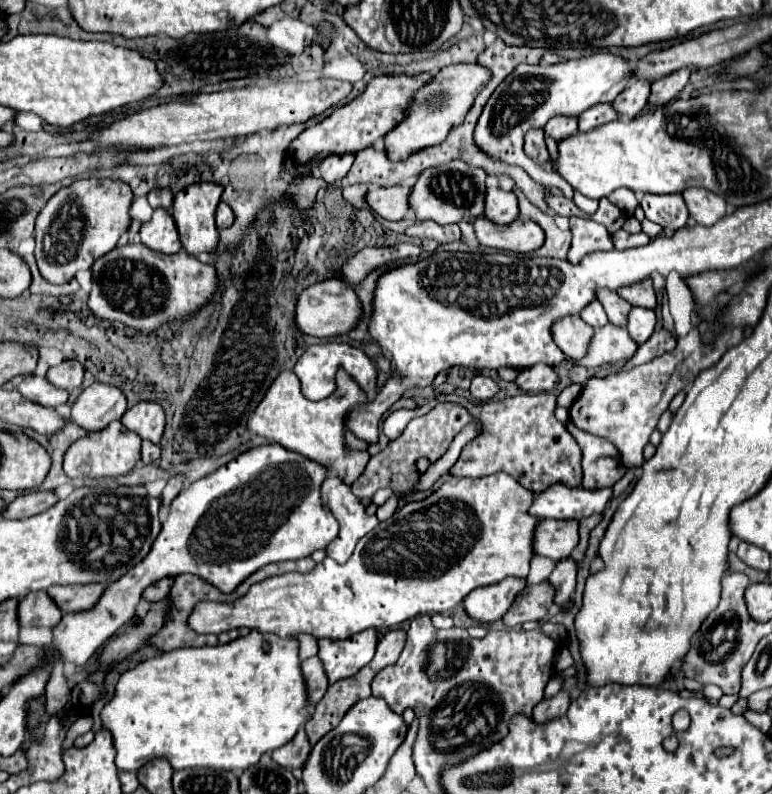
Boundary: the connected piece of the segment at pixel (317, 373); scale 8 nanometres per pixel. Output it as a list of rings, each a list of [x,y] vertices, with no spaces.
[[[323,343],[323,345],[311,345],[301,357],[299,361],[295,363],[293,371],[295,375],[299,377],[301,381],[301,391],[307,399],[313,399],[313,401],[321,401],[325,397],[329,397],[337,385],[335,385],[335,373],[337,369],[343,367],[357,383],[361,389],[365,389],[365,393],[369,397],[373,397],[373,393],[377,393],[377,367],[373,365],[373,361],[361,351],[361,349],[355,349],[347,343]]]

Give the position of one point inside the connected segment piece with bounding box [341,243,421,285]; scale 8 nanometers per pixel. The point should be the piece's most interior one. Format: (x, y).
(358, 266)

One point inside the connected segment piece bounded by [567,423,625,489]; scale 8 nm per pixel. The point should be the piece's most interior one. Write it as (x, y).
(601, 465)

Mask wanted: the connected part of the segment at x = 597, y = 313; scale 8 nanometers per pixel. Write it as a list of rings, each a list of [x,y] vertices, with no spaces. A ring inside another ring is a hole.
[[[593,299],[579,315],[581,315],[581,319],[585,319],[593,329],[601,329],[605,323],[609,323],[609,319],[607,319],[607,315],[605,315],[605,311],[603,311],[603,305],[601,305],[597,299]]]

